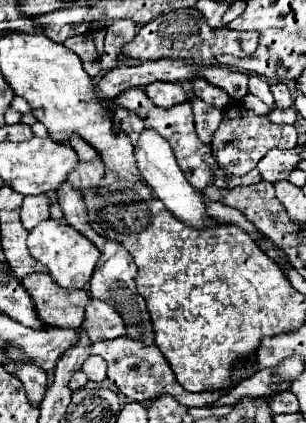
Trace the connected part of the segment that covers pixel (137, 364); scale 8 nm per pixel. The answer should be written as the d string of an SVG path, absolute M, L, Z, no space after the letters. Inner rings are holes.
M118 337L118 339L110 339L110 341L98 341L90 347L92 355L100 355L106 363L108 363L108 379L132 401L144 403L144 401L152 401L162 393L172 395L180 405L184 407L210 407L210 401L218 401L218 397L222 393L226 393L226 389L222 391L210 391L210 393L190 393L186 389L182 389L178 385L178 381L174 381L174 373L170 373L170 365L166 365L160 349L156 345L146 345L142 341L130 339L130 337Z

